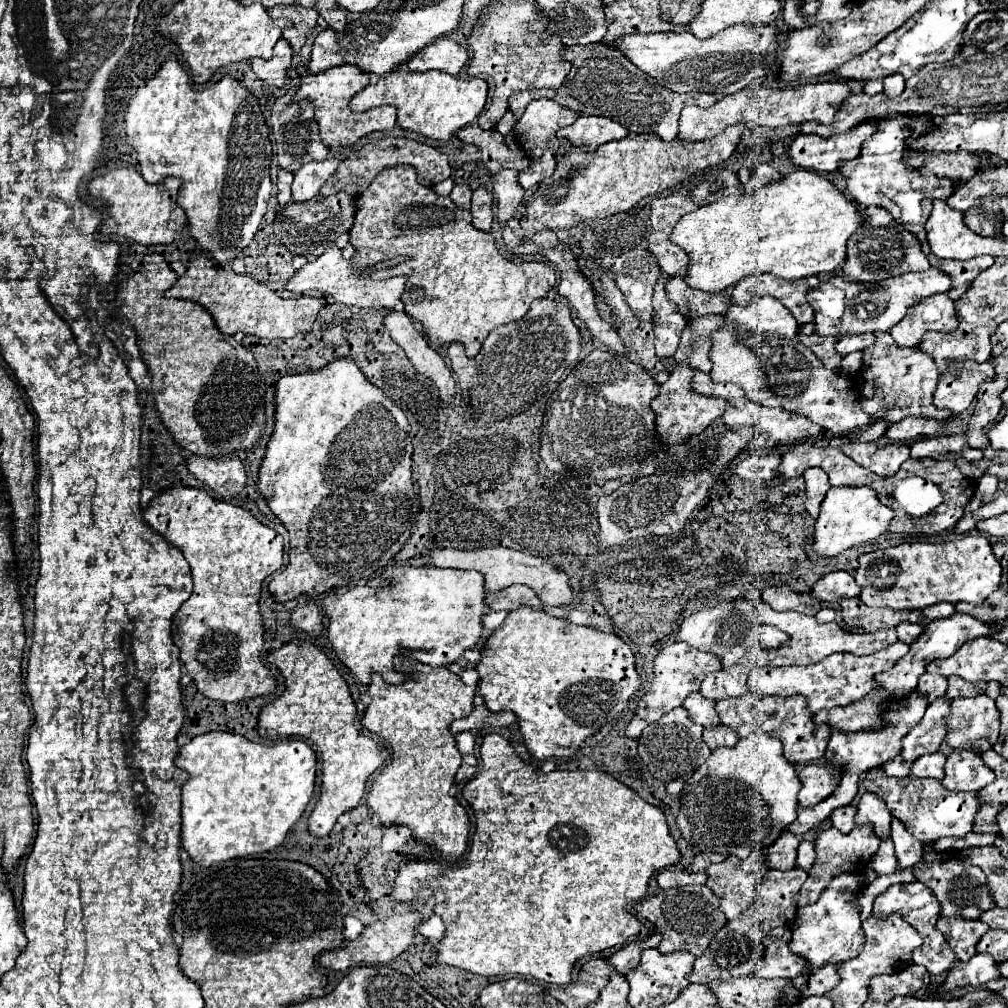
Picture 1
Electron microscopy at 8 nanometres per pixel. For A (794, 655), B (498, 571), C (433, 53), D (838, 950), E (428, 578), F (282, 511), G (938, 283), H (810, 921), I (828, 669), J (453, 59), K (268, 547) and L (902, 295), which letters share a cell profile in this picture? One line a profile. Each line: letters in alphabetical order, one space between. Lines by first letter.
A
B
C J
D H
E
F
G L
I
K

